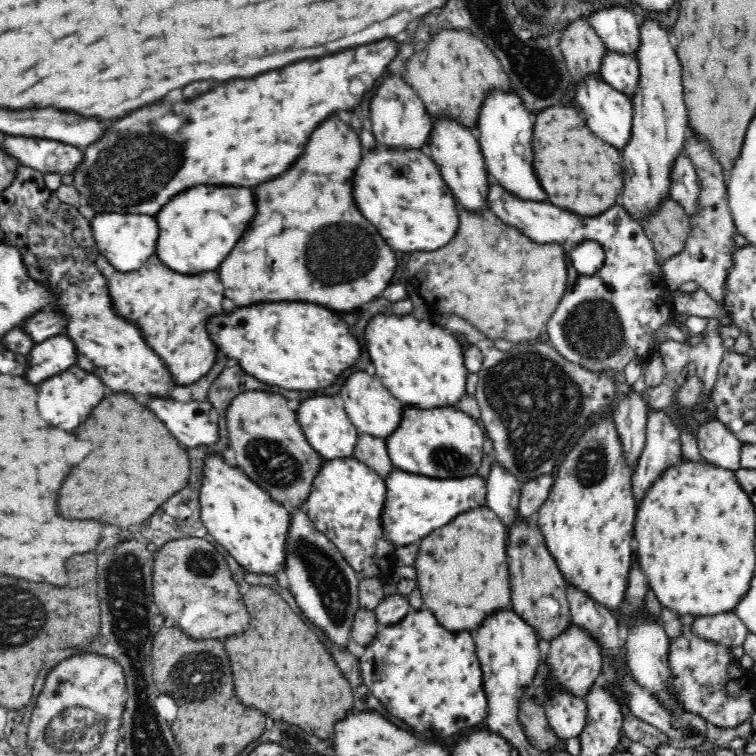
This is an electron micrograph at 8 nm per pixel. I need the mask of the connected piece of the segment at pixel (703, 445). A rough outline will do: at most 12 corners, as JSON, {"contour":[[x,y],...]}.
{"contour":[[724,424],[695,431],[704,462],[741,468],[743,445]]}

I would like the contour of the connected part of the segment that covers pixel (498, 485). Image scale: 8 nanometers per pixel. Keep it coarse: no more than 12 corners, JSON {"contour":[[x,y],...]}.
{"contour":[[495,464],[486,504],[507,531],[519,515],[521,482]]}

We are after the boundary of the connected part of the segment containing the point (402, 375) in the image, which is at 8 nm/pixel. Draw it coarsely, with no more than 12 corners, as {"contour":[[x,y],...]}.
{"contour":[[416,314],[376,316],[368,352],[412,408],[456,408],[464,348]]}

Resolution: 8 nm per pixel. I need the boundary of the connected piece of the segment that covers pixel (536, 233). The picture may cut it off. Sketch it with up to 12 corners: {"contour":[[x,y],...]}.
{"contour":[[490,180],[488,208],[563,253],[567,268],[547,320],[568,362],[622,377],[658,356],[676,312],[657,252],[620,202],[580,216]]}

